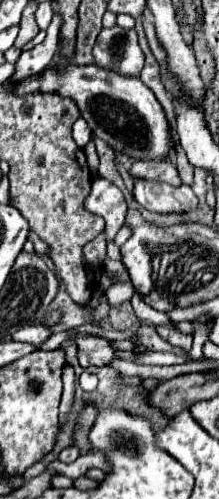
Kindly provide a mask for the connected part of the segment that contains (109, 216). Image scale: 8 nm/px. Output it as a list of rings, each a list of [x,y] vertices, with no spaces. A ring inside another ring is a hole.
[[[95,177],[91,183],[91,191],[87,195],[87,201],[83,205],[89,213],[101,215],[107,223],[105,235],[107,241],[113,241],[117,231],[123,227],[125,223],[125,213],[127,213],[127,203],[123,199],[123,193],[109,183],[103,177]]]

